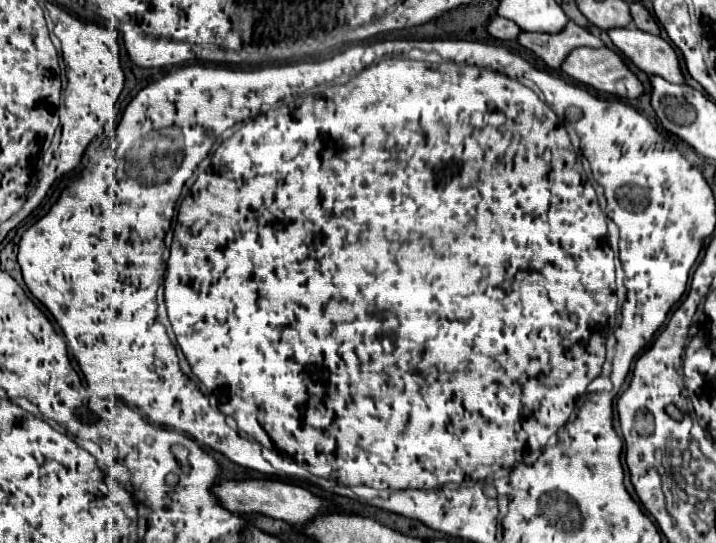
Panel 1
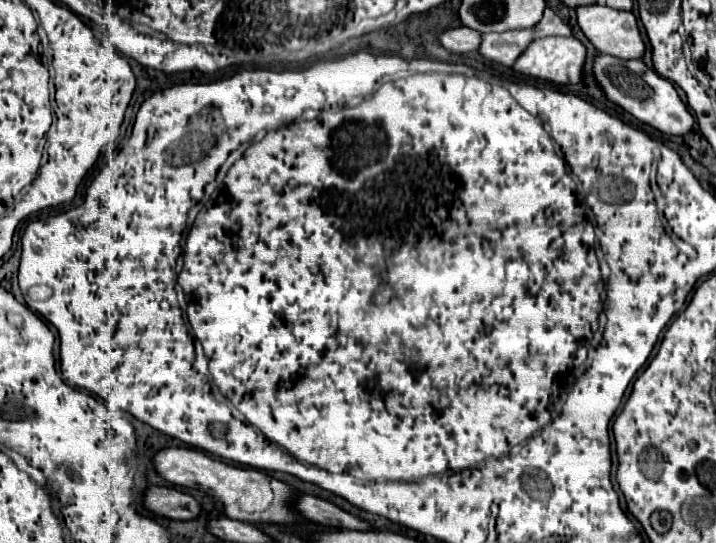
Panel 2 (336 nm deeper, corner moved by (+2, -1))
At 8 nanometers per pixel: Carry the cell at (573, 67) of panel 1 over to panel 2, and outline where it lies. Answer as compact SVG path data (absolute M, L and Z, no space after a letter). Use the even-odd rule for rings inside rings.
M574 36L538 38L524 50L524 56L512 64L512 70L554 84L578 84L582 80L586 50Z

